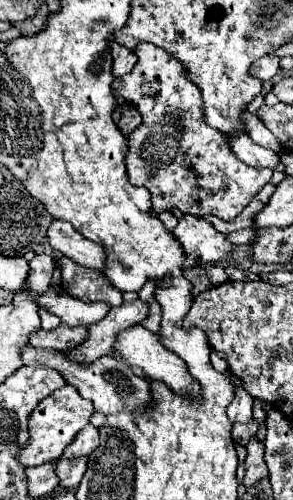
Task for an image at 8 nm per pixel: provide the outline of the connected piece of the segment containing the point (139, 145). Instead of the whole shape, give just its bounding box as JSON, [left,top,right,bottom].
[113,44,271,222]

